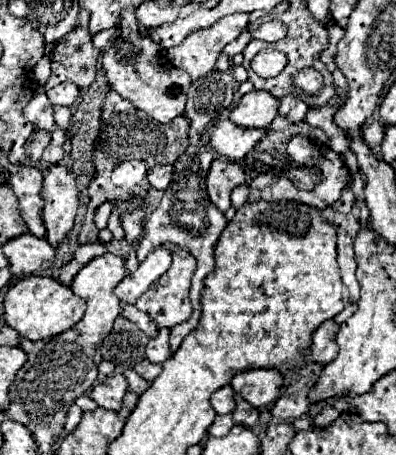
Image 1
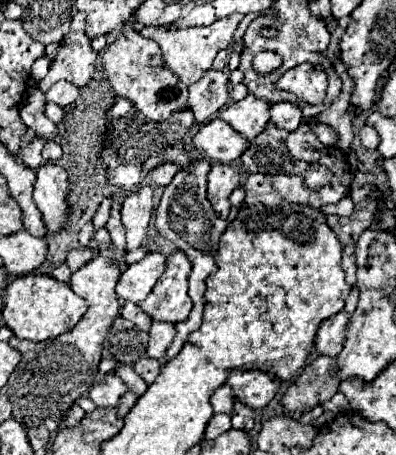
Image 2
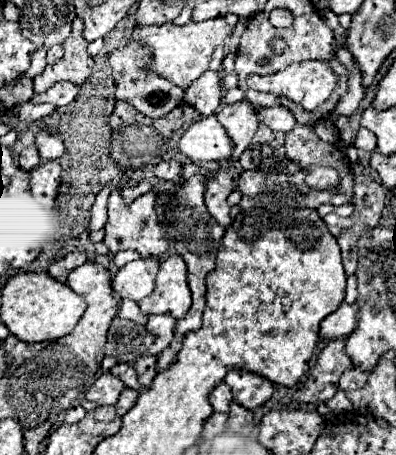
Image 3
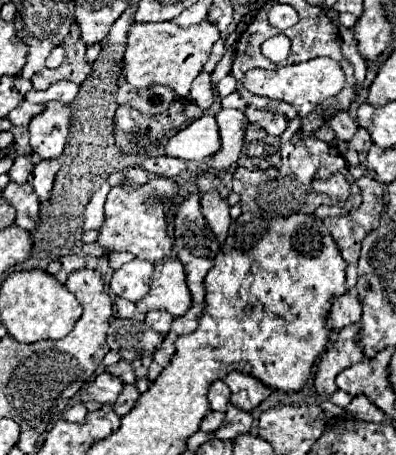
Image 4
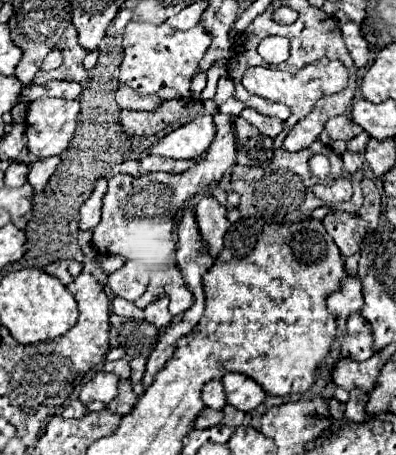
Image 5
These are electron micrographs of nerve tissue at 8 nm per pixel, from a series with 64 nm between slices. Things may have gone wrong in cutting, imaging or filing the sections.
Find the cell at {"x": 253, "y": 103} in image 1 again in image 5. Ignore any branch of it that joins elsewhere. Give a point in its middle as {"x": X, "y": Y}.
{"x": 138, "y": 213}

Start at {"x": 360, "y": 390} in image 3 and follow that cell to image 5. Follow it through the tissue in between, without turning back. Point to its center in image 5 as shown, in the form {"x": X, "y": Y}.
{"x": 349, "y": 375}

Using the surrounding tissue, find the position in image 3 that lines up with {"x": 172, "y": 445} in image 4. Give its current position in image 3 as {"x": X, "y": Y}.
{"x": 172, "y": 445}

